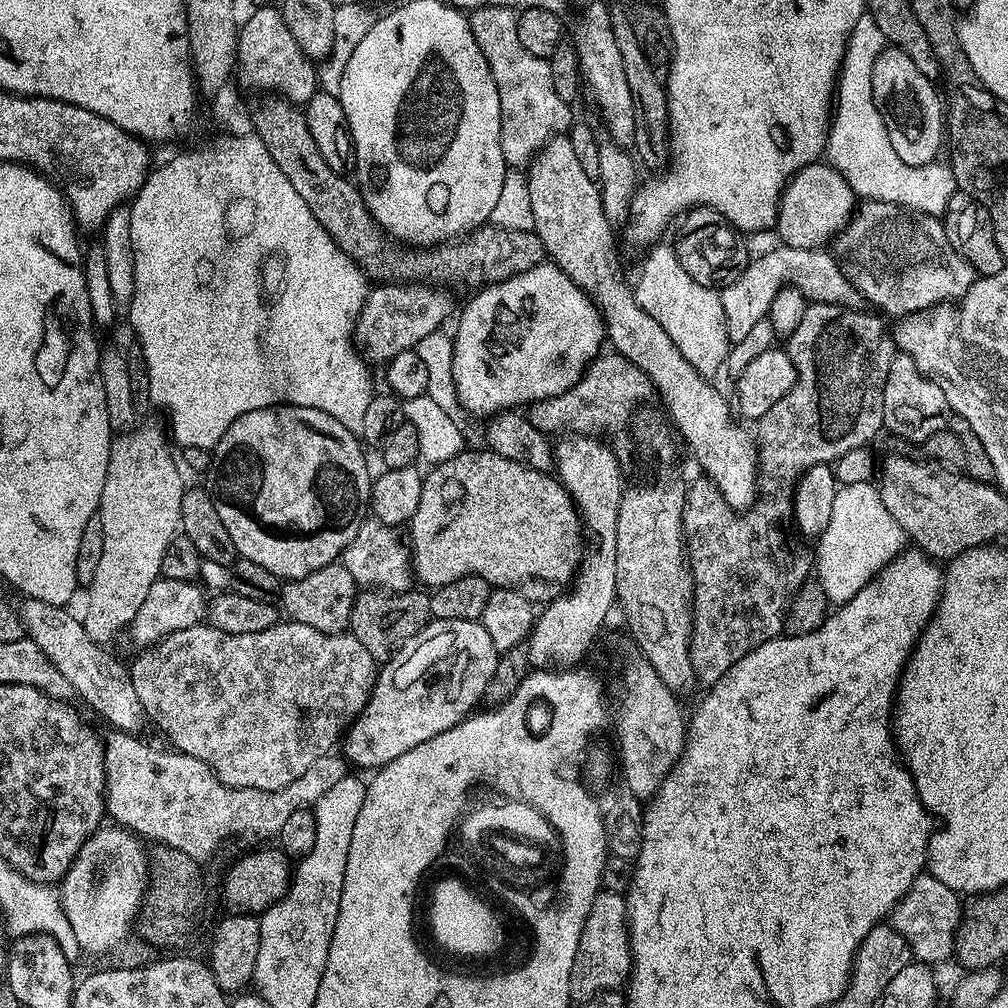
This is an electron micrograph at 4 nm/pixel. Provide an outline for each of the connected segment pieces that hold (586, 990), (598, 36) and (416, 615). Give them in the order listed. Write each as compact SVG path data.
M602 890L590 906L586 926L582 926L582 938L574 954L574 970L570 970L572 999L588 1000L591 996L620 990L632 974L632 947L628 941L628 902L621 893Z
M588 4L576 29L571 29L571 43L576 45L580 56L580 75L583 83L592 91L596 99L596 108L600 111L600 120L608 131L607 139L625 150L634 145L634 98L630 86L626 83L626 70L622 68L622 53L618 50L618 38L614 38L614 26L609 5Z
M376 590L361 591L351 610L349 629L362 646L370 651L378 664L392 659L410 637L414 637L431 619L429 595L424 591L409 590L399 594L385 594Z

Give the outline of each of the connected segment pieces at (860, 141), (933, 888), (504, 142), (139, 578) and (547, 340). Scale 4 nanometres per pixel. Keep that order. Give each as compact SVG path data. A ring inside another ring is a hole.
M865 14L854 22L854 30L848 39L848 49L844 62L840 66L838 87L834 97L834 115L828 130L826 160L832 167L839 169L846 178L852 191L864 200L878 202L894 202L903 208L913 208L916 212L925 212L931 216L943 217L950 198L957 192L956 180L947 171L940 172L939 163L910 165L894 154L894 146L890 146L890 134L880 117L876 103L872 101L872 71L878 54L884 50L886 41L882 30L878 30L878 22L874 22L871 14Z
M922 874L892 909L890 923L894 930L898 930L898 934L906 938L908 948L919 963L937 966L947 956L953 955L961 915L962 900L958 893L950 890L948 883L938 882L938 878L931 874Z
M489 3L475 9L470 19L474 42L490 66L490 74L498 86L500 107L500 145L508 168L523 169L532 157L557 134L567 133L574 123L569 101L558 98L554 78L550 78L547 60L530 54L518 42L517 13L512 8L499 8Z
M133 427L113 439L110 462L106 466L106 482L102 486L98 513L104 539L102 556L98 561L93 582L86 588L88 609L82 612L84 628L90 638L101 642L107 642L115 632L131 625L134 614L138 614L138 606L142 606L142 602L146 602L146 594L150 594L150 586L155 580L161 579L163 556L172 539L181 531L180 511L186 481L180 477L180 468L168 449L169 437L165 429L163 432L160 428L140 427Z
M545 262L534 266L530 270L526 270L517 276L511 276L505 280L497 280L489 283L488 288L484 288L464 309L460 312L460 321L456 324L454 329L453 340L453 378L454 386L461 405L473 417L485 416L491 418L501 410L516 410L521 406L529 404L539 404L541 400L546 398L554 398L558 394L562 394L566 390L570 390L570 386L574 386L580 381L589 364L601 355L602 347L600 343L605 343L606 340L606 325L604 317L600 313L599 307L594 303L591 295L583 288L575 284L574 281L563 272L559 266L552 262Z

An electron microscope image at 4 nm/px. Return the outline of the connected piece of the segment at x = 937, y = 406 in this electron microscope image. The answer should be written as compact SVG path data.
M897 351L890 362L890 370L886 373L884 387L884 428L904 440L919 442L930 438L930 434L945 431L948 418L953 415L952 408L946 402L946 394L942 394L940 387L914 366L914 358L905 352Z

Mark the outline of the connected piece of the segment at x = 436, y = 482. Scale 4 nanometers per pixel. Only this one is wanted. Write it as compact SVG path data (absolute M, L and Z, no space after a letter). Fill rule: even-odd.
M491 450L462 451L454 458L435 465L429 472L432 473L427 473L424 476L422 498L418 498L418 510L410 522L410 529L412 528L412 540L410 536L412 567L415 579L419 583L421 580L422 583L429 584L429 589L435 590L454 582L458 578L480 576L493 589L509 588L518 594L522 594L522 598L527 600L532 596L547 596L551 602L565 595L566 589L573 583L578 572L574 568L576 564L576 523L581 520L582 516L573 503L571 493L564 489L564 485L555 475L539 472L532 469L530 465L523 464L520 461L512 461L510 458L502 457L502 455Z

